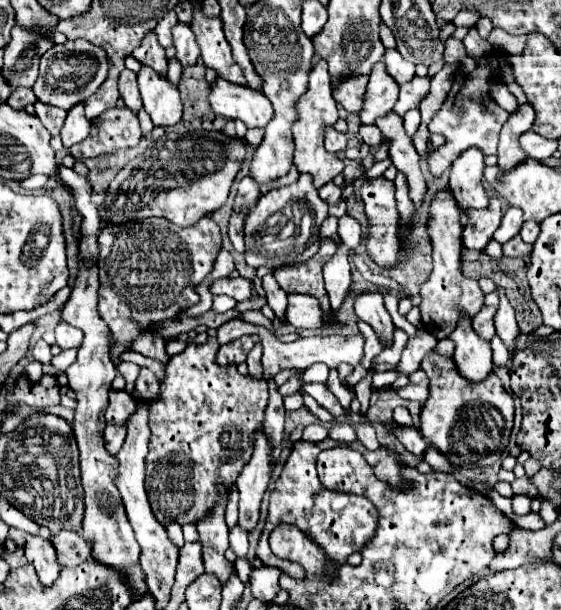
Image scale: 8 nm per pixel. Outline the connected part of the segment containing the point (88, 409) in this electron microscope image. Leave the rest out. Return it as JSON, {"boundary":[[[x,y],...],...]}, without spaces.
{"boundary":[[[79,258],[79,276],[73,286],[73,292],[63,308],[63,320],[71,326],[77,326],[85,332],[83,344],[77,352],[75,364],[71,364],[65,374],[69,378],[69,386],[77,394],[77,408],[73,418],[73,432],[77,438],[77,446],[81,452],[81,480],[85,488],[85,518],[83,518],[83,534],[93,542],[93,558],[99,562],[107,562],[107,566],[123,566],[123,570],[131,570],[131,582],[135,582],[135,592],[145,594],[147,584],[143,572],[139,570],[139,544],[131,534],[131,524],[127,522],[123,502],[119,498],[119,490],[115,486],[119,462],[113,454],[107,452],[103,442],[103,430],[107,426],[103,410],[107,408],[107,390],[115,378],[115,366],[109,358],[109,342],[107,342],[107,324],[99,318],[97,312],[97,268],[87,270]]]}

